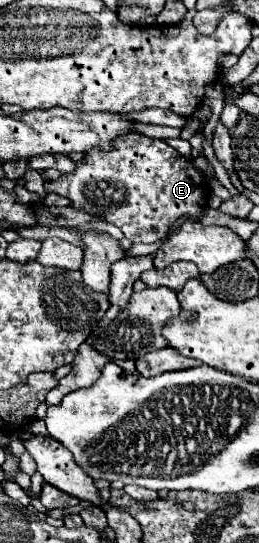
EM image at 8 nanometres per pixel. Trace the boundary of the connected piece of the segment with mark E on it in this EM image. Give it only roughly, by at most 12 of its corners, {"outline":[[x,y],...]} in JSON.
{"outline":[[143,134],[45,180],[125,238],[201,216],[205,178]]}

